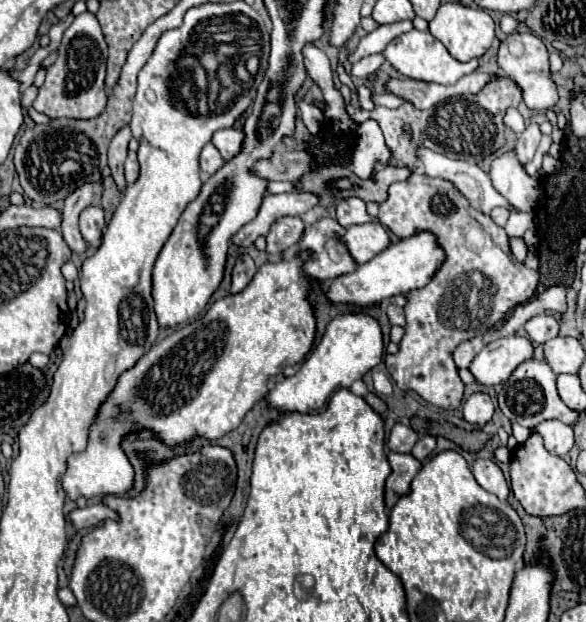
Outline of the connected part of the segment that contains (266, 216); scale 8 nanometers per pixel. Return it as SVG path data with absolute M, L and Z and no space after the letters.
M295 191L295 193L281 193L281 195L265 195L259 215L241 227L241 231L233 237L233 243L239 247L249 247L255 243L259 235L267 235L269 227L285 215L303 215L305 211L313 209L319 203L317 195Z

